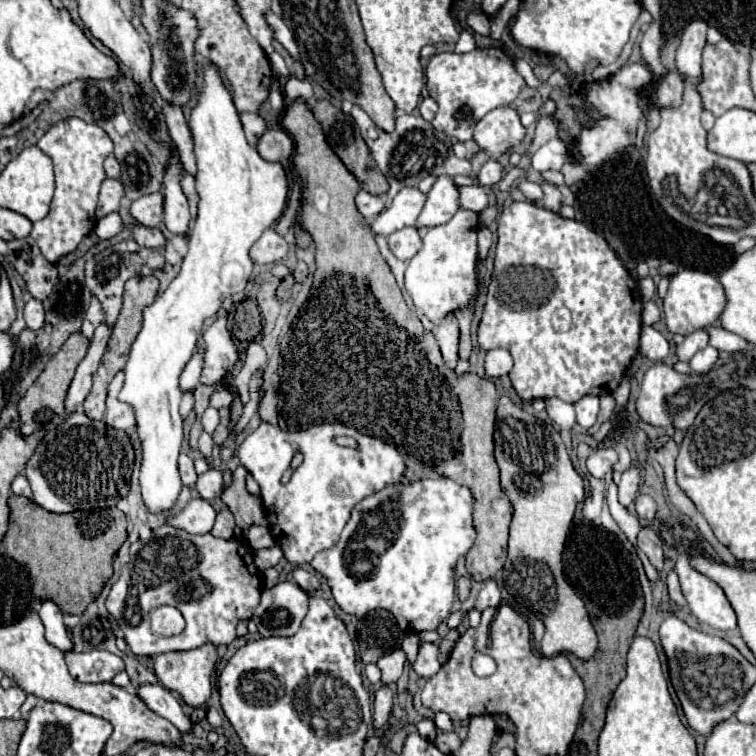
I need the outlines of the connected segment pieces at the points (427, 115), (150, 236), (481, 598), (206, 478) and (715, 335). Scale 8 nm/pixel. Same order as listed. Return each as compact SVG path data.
M427 96L427 98L423 98L423 102L421 102L419 110L421 110L421 116L423 116L425 120L429 120L429 122L431 122L431 120L435 118L435 114L437 114L439 106L435 104L435 100L431 100L431 96Z
M135 224L133 238L135 238L135 242L139 246L145 246L145 248L157 248L157 250L161 250L167 244L167 240L165 240L165 236L163 236L163 232L159 228L145 228L141 224Z
M487 580L485 586L483 586L483 590L477 596L475 608L483 612L487 606L499 606L499 604L501 604L501 590L499 590L497 582L495 580Z
M209 470L197 478L195 486L201 498L213 500L223 492L223 474L219 470Z
M711 326L709 330L709 344L715 346L717 350L725 350L725 352L741 352L747 348L747 342L741 336L735 336L733 332L727 332L721 326Z

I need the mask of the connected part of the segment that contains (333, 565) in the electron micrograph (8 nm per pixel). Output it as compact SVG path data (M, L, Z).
M423 478L409 484L387 484L383 490L365 496L351 512L337 546L319 552L311 566L327 578L337 604L353 616L365 616L371 610L385 608L395 614L405 632L435 630L443 622L455 600L455 566L475 542L473 496L469 488L451 478Z

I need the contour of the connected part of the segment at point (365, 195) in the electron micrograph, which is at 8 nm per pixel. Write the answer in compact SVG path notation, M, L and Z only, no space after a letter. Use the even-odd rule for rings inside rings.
M361 190L355 198L355 204L359 208L359 212L365 216L365 218L371 218L371 216L377 216L379 212L383 212L385 208L385 200L381 196L371 196L369 192Z

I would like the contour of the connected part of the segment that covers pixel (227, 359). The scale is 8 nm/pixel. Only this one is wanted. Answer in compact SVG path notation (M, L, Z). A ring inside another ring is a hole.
M219 316L207 330L203 330L197 350L203 356L201 384L215 386L239 362L239 350L227 328L227 316Z

